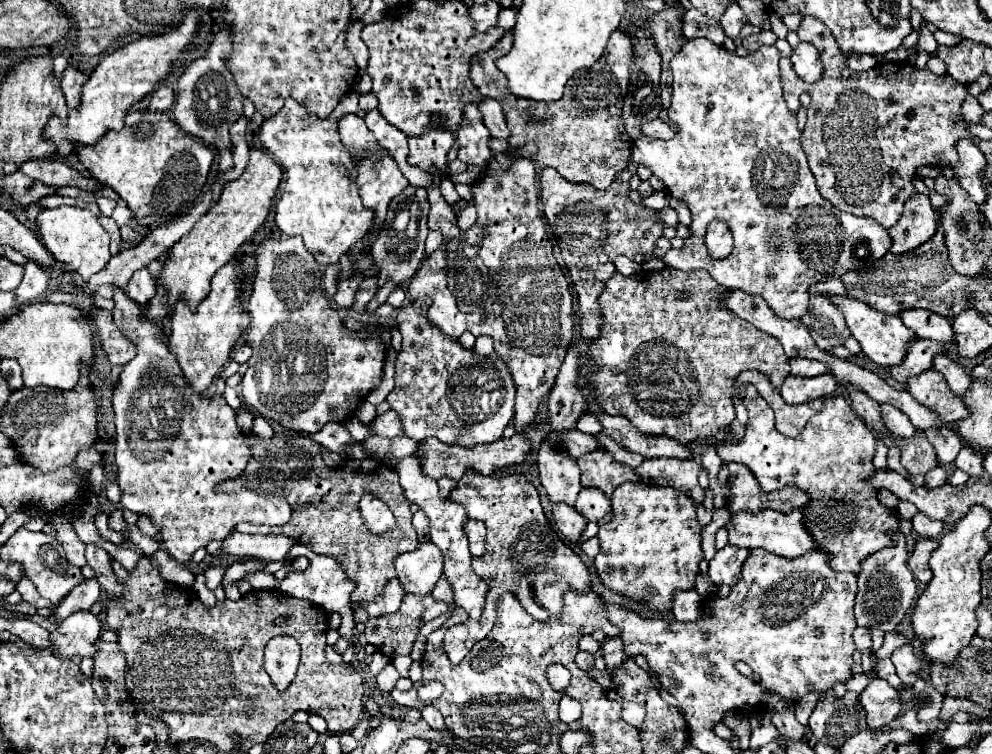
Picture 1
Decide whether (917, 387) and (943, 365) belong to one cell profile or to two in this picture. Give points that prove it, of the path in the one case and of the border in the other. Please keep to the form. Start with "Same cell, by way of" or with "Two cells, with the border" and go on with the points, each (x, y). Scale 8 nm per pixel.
Two cells, with the border (933, 369), (943, 375), (950, 391), (955, 396), (963, 399)

